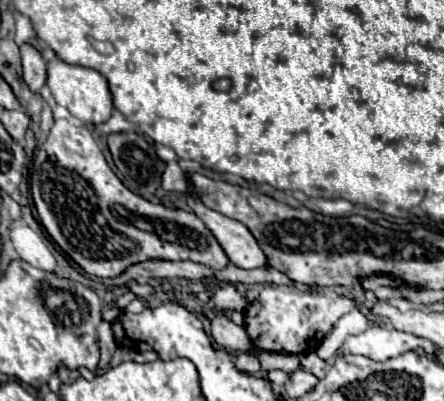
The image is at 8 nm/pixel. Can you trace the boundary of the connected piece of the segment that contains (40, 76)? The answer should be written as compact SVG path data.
M20 45L22 51L22 65L24 65L24 81L34 91L40 93L42 85L46 83L46 63L42 55L32 45Z

